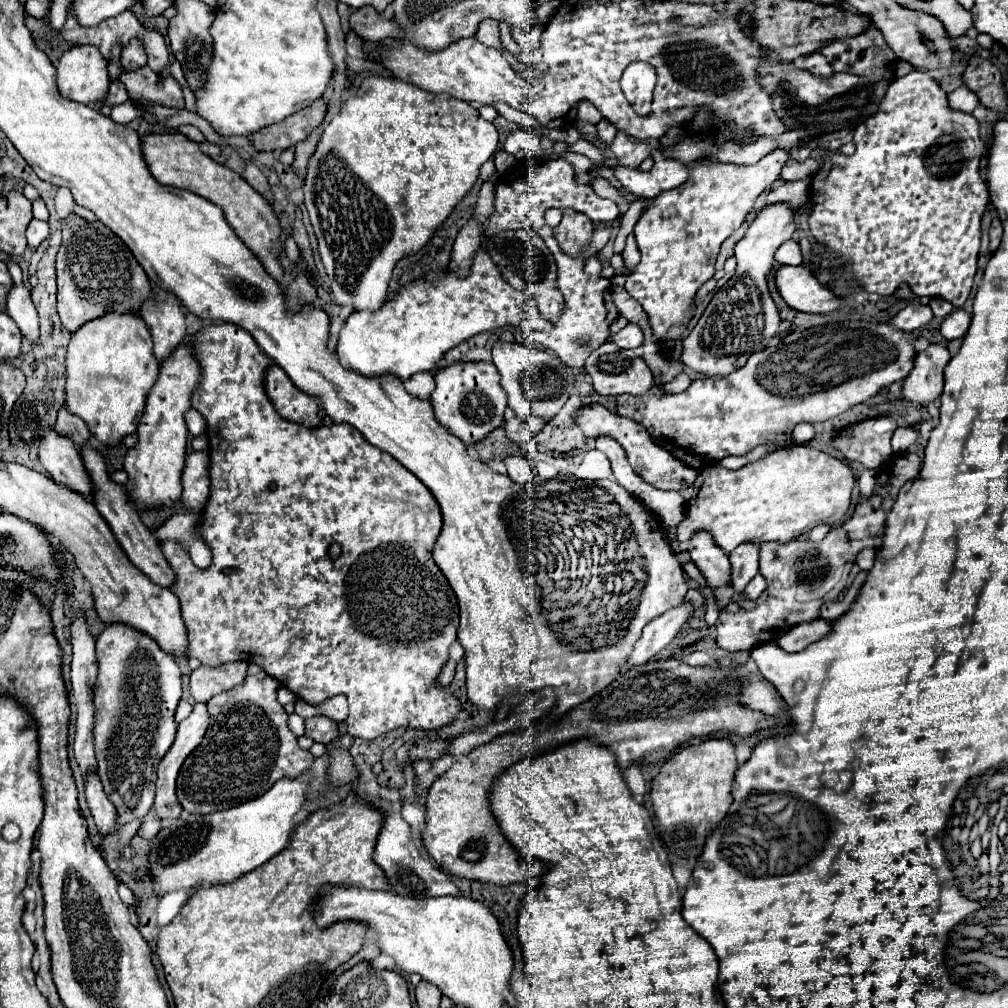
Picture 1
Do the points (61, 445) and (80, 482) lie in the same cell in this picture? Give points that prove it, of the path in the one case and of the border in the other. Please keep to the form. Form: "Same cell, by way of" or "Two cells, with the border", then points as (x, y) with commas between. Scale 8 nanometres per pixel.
Same cell, by way of (59, 464)

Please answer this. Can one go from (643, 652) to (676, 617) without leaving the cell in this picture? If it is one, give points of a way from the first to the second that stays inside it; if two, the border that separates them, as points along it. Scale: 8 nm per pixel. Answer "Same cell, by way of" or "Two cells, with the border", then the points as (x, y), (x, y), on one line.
Same cell, by way of (660, 637)

